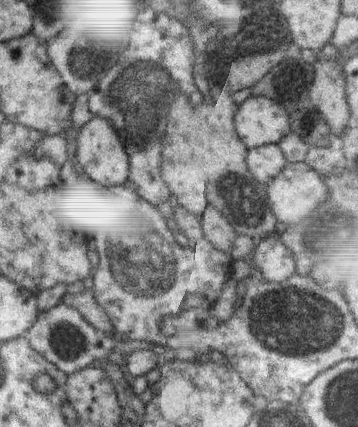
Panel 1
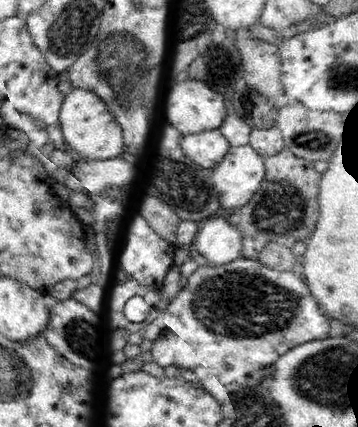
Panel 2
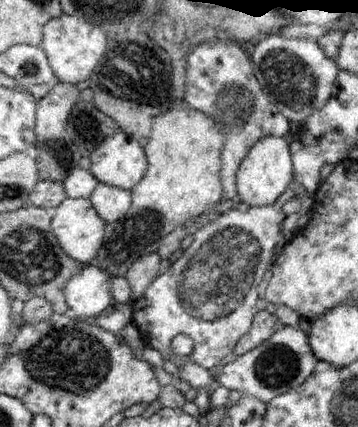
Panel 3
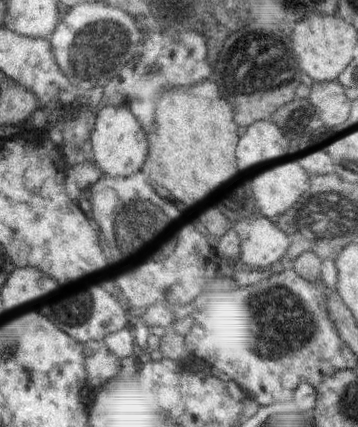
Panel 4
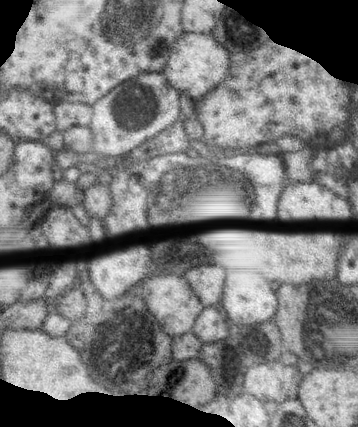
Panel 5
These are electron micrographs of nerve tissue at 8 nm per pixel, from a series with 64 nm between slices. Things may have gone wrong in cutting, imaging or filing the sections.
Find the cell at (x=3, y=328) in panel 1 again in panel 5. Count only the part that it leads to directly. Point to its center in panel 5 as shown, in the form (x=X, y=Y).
(x=195, y=66)

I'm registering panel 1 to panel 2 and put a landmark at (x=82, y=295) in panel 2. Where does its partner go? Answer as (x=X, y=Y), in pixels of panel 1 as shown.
(x=77, y=296)

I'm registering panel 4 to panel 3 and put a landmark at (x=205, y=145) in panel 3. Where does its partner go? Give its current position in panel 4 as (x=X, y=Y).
(x=178, y=126)

